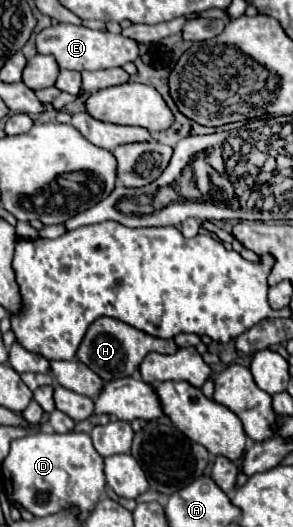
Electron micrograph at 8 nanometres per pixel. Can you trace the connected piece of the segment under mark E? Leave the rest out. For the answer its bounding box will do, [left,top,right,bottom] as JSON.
[36,24,138,70]

